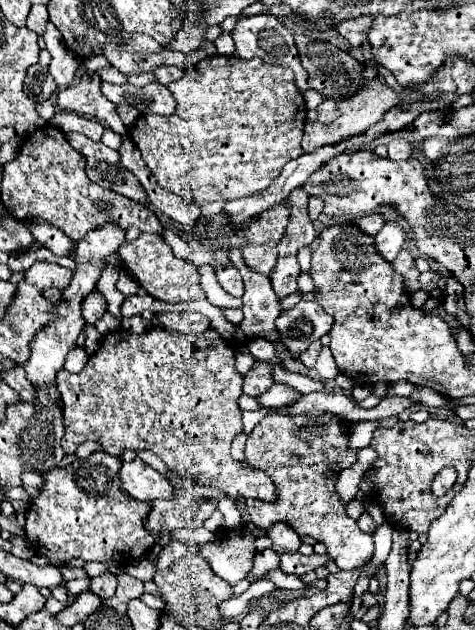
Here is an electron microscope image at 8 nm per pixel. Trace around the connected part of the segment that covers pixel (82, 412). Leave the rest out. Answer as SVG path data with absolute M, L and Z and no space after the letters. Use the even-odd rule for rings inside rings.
M153 318L149 332L127 334L125 330L117 330L103 336L99 350L89 358L79 374L71 374L67 370L57 372L57 388L61 392L65 416L65 454L73 454L75 448L87 440L99 442L111 456L121 456L125 448L145 448L157 454L167 468L179 476L193 478L203 486L219 488L231 498L243 496L275 502L277 490L273 480L263 470L243 466L231 456L231 440L243 432L241 410L237 406L237 398L243 394L243 376L235 370L235 355L235 350L212 327L201 334L181 334L155 326ZM185 335L192 344L187 350Z

